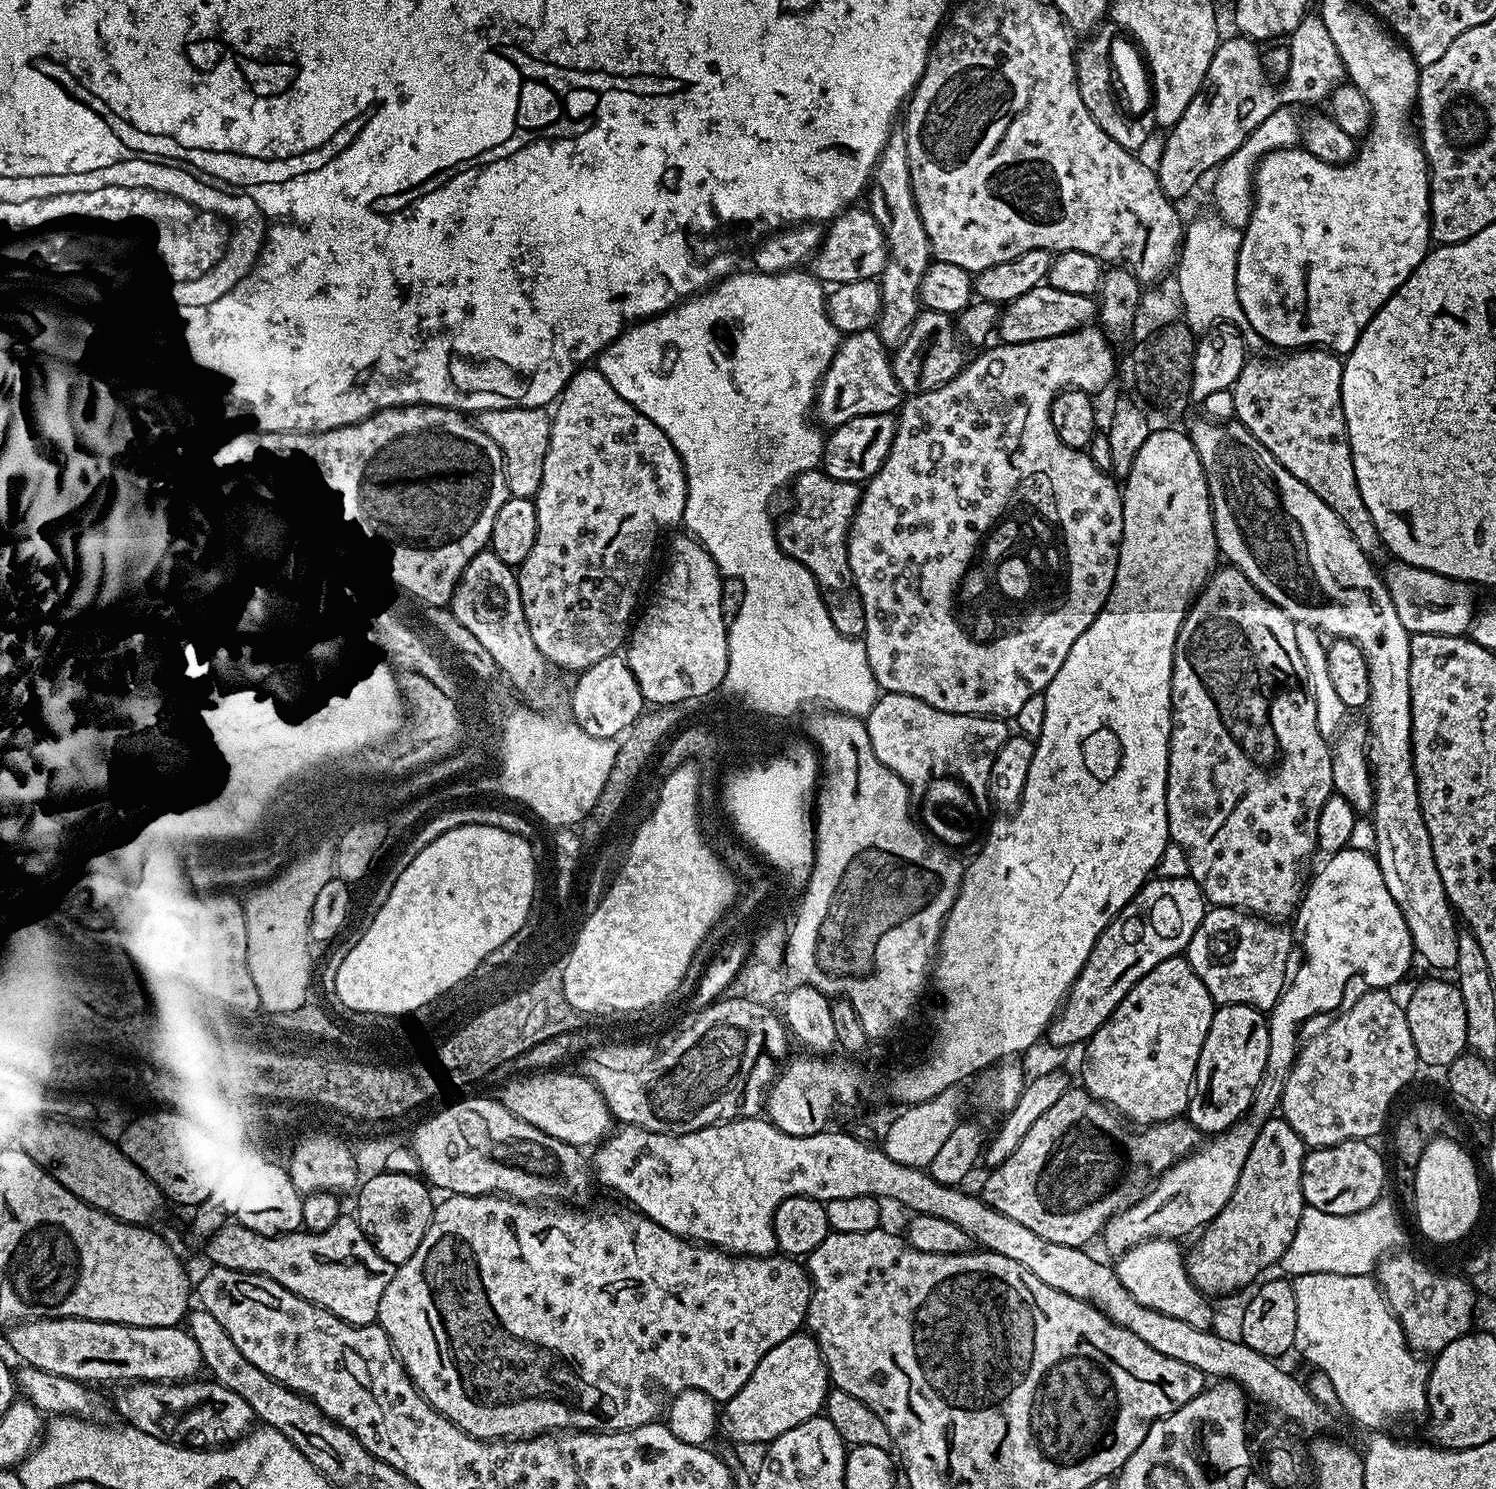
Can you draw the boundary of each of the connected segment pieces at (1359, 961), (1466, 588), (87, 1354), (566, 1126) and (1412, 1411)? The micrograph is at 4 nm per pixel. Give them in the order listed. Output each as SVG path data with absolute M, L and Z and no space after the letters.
M1347 847L1331 853L1325 860L1328 861L1321 866L1320 873L1307 881L1294 912L1295 931L1299 947L1300 944L1304 947L1304 961L1297 968L1295 965L1284 993L1267 1013L1270 1046L1266 1050L1266 1070L1262 1070L1262 1082L1258 1082L1254 1090L1252 1107L1226 1131L1209 1139L1212 1140L1209 1144L1207 1141L1192 1155L1177 1160L1141 1200L1135 1200L1109 1218L1102 1241L1113 1252L1113 1257L1119 1258L1143 1240L1179 1241L1180 1236L1191 1237L1207 1226L1226 1202L1230 1202L1242 1166L1246 1166L1246 1158L1254 1146L1254 1138L1258 1138L1262 1126L1277 1115L1280 1095L1298 1051L1296 1027L1311 1016L1335 1013L1345 1003L1344 991L1355 976L1364 972L1368 983L1365 985L1388 990L1407 974L1414 961L1406 918L1402 918L1398 902L1390 898L1386 882L1382 882L1382 870L1375 855Z
M1392 562L1388 569L1383 570L1382 579L1394 602L1394 610L1398 610L1402 626L1406 626L1410 634L1463 636L1471 629L1472 617L1478 611L1478 603L1472 597L1473 585L1399 562Z
M58 1316L17 1322L7 1329L8 1344L29 1368L50 1370L62 1378L104 1386L111 1380L179 1382L199 1377L204 1358L187 1327L130 1326L101 1320L79 1320Z
M559 1066L516 1071L499 1085L498 1099L510 1114L522 1118L522 1122L530 1122L542 1134L584 1150L587 1144L599 1145L613 1131L614 1117L602 1094L566 1069Z
M1302 1274L1291 1277L1292 1289L1294 1290L1294 1302L1298 1302L1298 1326L1296 1327L1295 1351L1301 1352L1313 1365L1315 1371L1326 1374L1330 1378L1334 1390L1338 1393L1340 1407L1364 1430L1388 1430L1391 1424L1396 1424L1399 1420L1408 1420L1411 1416L1423 1417L1428 1411L1428 1373L1430 1364L1427 1359L1421 1358L1413 1352L1411 1346L1406 1342L1402 1326L1396 1320L1392 1308L1388 1305L1388 1299L1384 1297L1380 1290L1380 1285L1376 1283L1372 1276L1355 1276L1354 1274Z

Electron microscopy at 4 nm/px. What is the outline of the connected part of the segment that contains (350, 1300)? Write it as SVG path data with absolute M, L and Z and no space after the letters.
M344 1214L330 1230L297 1230L282 1236L263 1236L238 1222L227 1224L207 1237L208 1256L217 1268L269 1276L303 1300L317 1304L348 1324L377 1323L378 1302L390 1286L394 1265L368 1241L360 1223Z

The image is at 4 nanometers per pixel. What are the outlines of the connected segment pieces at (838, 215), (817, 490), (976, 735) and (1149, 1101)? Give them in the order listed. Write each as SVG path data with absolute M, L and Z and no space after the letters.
M856 203L845 205L827 217L821 244L802 266L802 271L821 286L869 279L882 264L882 233L867 207Z
M823 470L803 472L796 474L801 476L791 477L792 505L781 516L779 513L774 530L776 541L786 558L802 565L812 575L816 589L828 605L834 626L840 632L859 633L866 624L864 599L848 557L848 526L856 507L857 493L849 485L831 480Z
M891 690L885 691L880 700L863 721L864 729L870 742L870 750L874 758L884 769L898 781L901 789L909 790L923 785L929 776L947 774L957 776L973 794L988 792L988 775L990 774L990 758L994 748L999 744L1001 729L991 720L975 720L969 716L955 716L949 712L938 710L925 700L914 698L910 694L902 694Z
M1171 952L1166 958L1154 962L1150 970L1142 970L1142 974L1126 986L1122 998L1110 1006L1107 1014L1084 1037L1079 1045L1080 1057L1074 1060L1075 1088L1100 1100L1136 1126L1183 1117L1190 1095L1192 1063L1198 1054L1198 1046L1202 1046L1206 1026L1210 1026L1213 1007L1214 1001L1202 978L1194 974L1194 966L1190 966L1187 955Z

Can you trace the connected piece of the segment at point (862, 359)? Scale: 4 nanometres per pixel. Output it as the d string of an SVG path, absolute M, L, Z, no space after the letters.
M869 326L839 337L828 367L816 385L810 420L827 430L835 430L854 418L895 413L901 403L902 389L892 372L885 341L876 333L875 327Z

